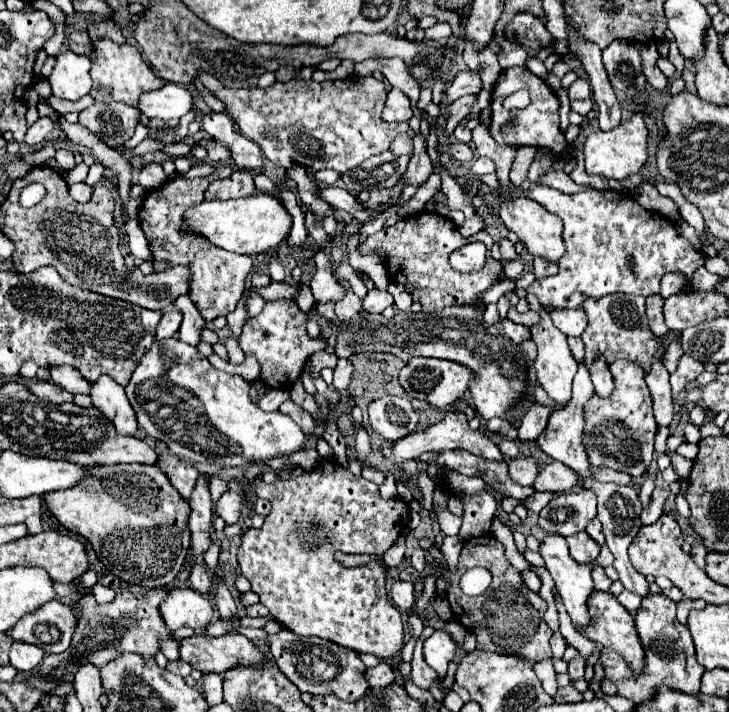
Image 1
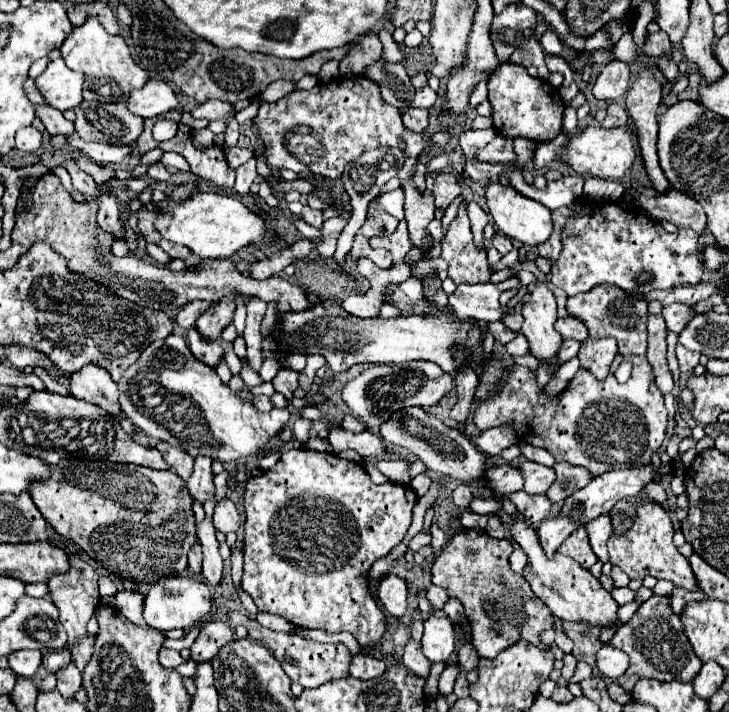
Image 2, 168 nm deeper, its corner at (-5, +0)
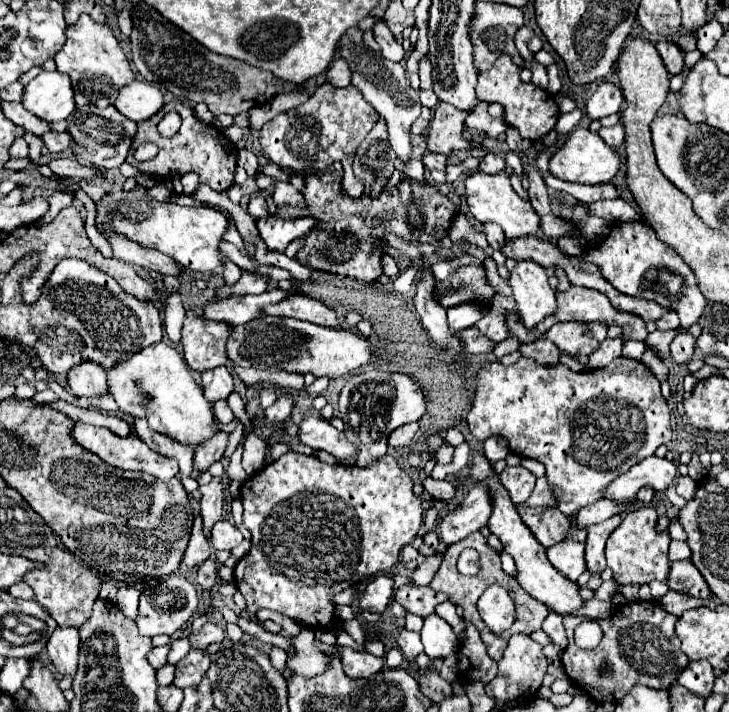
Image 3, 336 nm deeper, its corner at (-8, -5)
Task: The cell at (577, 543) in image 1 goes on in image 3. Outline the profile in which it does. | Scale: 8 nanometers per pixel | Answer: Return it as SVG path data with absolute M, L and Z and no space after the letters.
M577 531L573 533L573 537L553 545L547 549L547 557L549 561L561 571L565 573L565 577L577 581L577 577L581 573L587 571L585 565L585 531Z

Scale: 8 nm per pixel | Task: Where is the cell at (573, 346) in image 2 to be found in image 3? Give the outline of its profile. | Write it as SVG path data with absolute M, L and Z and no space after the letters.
M537 339L535 343L523 343L521 345L521 355L523 357L531 357L531 359L537 359L541 365L545 367L553 367L559 363L559 357L563 355L561 349L557 349L557 345L549 343L549 339Z

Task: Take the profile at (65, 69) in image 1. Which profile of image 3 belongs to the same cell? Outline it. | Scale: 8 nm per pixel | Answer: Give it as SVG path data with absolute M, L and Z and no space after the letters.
M43 71L25 85L23 105L45 121L63 121L75 111L71 79L61 71Z

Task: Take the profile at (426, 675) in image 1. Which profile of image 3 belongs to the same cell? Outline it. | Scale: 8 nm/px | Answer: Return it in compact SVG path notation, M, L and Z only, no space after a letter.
M401 631L397 637L397 645L407 661L415 661L419 653L423 653L423 643L419 641L419 633L413 631Z

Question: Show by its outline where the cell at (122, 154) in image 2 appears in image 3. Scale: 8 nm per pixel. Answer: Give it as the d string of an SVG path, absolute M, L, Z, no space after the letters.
M55 131L45 133L45 135L43 135L43 141L45 141L47 149L53 151L53 153L65 151L65 149L71 149L71 147L73 147L73 145L71 145L71 143L73 143L73 141L71 141L71 135L69 135L67 131L63 131L63 133L55 133Z

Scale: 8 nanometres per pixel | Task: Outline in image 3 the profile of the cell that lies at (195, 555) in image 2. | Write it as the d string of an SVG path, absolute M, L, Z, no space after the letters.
M191 499L191 505L193 505L193 509L195 509L195 523L193 523L193 531L191 531L189 545L187 545L187 549L185 549L183 563L185 563L187 567L197 567L197 565L201 565L205 559L209 559L209 555L213 553L213 547L211 547L211 543L205 539L203 529L201 529L199 503L195 503L195 501Z

